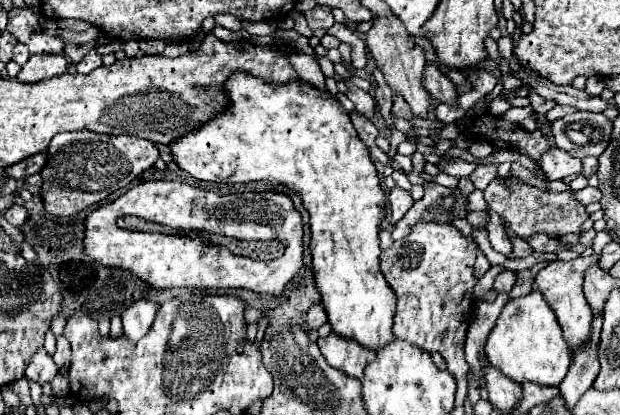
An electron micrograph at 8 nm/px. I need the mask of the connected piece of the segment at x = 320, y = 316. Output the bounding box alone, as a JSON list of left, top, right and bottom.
[306,303,328,329]

